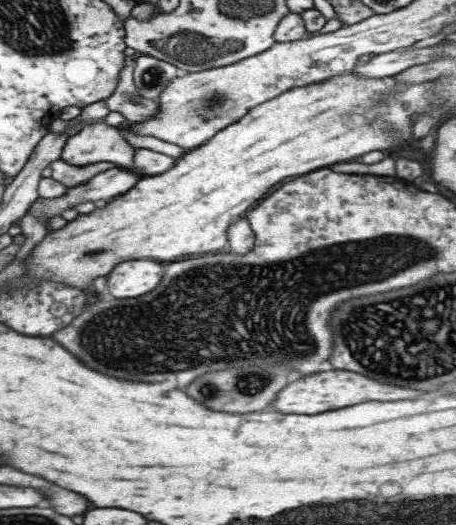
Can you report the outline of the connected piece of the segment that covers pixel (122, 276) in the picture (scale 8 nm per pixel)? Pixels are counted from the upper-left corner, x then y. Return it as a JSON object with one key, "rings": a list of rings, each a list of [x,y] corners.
{"rings":[[[136,260],[118,264],[108,276],[108,288],[114,298],[136,298],[154,290],[162,280],[162,266],[154,260]]]}

